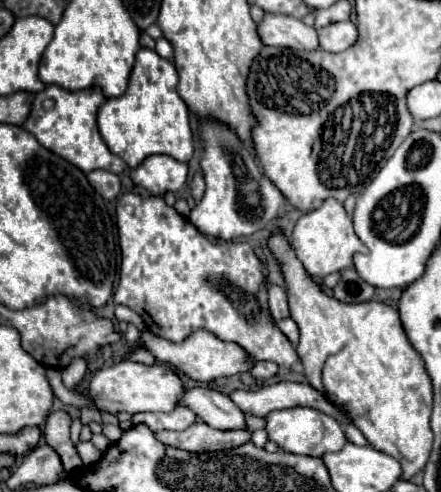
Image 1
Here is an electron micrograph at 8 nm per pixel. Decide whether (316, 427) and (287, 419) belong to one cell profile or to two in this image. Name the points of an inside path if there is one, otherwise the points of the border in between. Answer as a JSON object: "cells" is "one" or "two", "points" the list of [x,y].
{"cells":"one","points":[[300,425]]}

